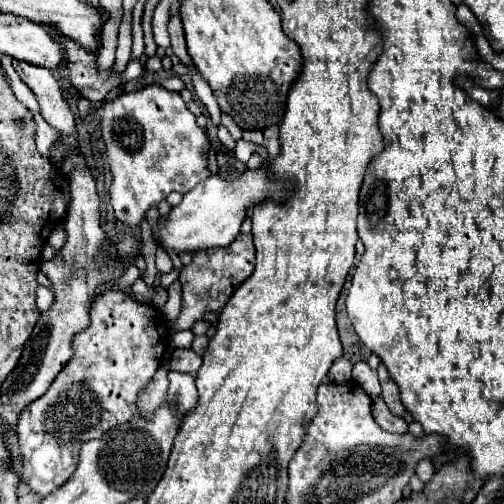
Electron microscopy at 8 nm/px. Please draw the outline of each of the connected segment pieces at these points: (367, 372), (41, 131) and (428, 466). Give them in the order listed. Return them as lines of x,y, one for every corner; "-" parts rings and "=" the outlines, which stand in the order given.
365,361
355,363
353,379
369,393
371,399
377,399
381,395
381,385
379,385
379,379
377,379
377,371
371,369
=
34,113
33,120
37,131
35,132
37,149
43,157
48,158
53,162
50,156
50,146
53,144
55,139
60,137
61,133
56,129
51,129
51,126
43,119
40,113
=
423,459
421,463
417,463
417,477
421,479
421,481
431,481
431,477
435,475
435,467
433,467
433,463
431,461
427,461
427,459

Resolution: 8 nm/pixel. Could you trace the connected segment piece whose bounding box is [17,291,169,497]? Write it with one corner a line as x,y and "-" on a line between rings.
109,291
93,301
89,311
91,323
81,333
73,335
73,357
55,377
49,391
33,401
19,417
17,439
21,459
21,479
29,489
41,497
47,497
59,489
75,471
81,445
99,439
113,425
129,423
135,415
135,401
139,389
143,389
161,365
169,329
157,307
131,299
125,291

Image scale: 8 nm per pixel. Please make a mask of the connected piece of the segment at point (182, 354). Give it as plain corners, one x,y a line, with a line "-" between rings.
175,349
171,353
171,369
197,375
201,367
201,357
193,349

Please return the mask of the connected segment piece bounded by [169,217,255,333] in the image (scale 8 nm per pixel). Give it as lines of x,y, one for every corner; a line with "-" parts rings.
245,217
241,225
241,233
237,239
221,249
207,249
201,255
193,255
191,265
183,267
181,271
181,287
183,287
183,303
181,303
181,313
177,319
169,321
171,333
191,329
195,321
203,319
205,313
209,311
219,311
227,305
229,297
233,291
251,275
255,267
255,247
253,247
253,235
251,235
251,219

